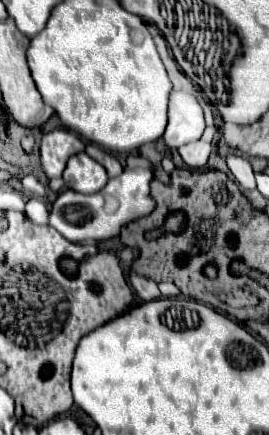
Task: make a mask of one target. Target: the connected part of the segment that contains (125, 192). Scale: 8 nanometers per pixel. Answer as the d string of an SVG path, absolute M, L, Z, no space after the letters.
M125 168L121 176L111 178L107 186L95 194L79 194L75 190L65 190L57 196L57 200L51 206L49 224L71 242L83 242L89 238L93 240L115 238L119 236L121 226L125 226L131 220L147 216L155 208L155 202L149 196L151 178L153 178L151 170Z

